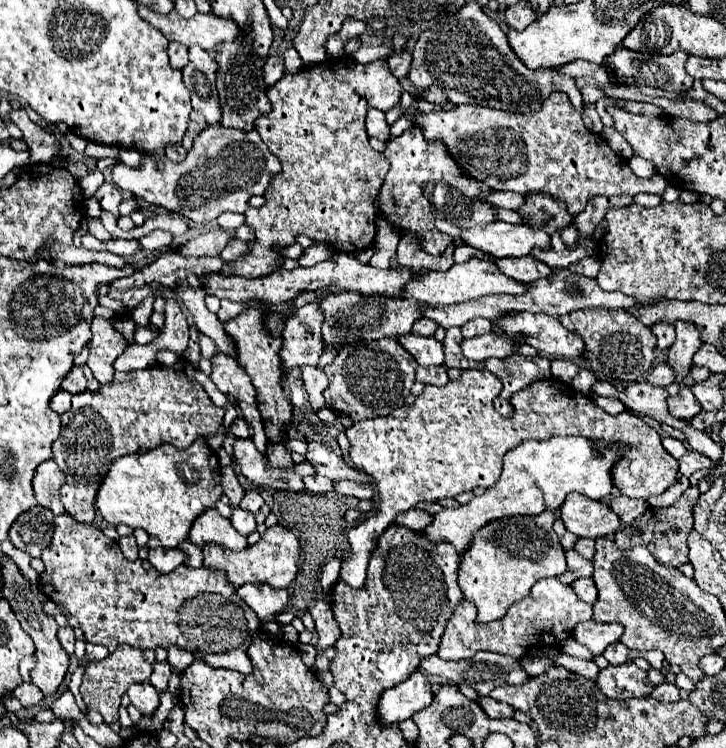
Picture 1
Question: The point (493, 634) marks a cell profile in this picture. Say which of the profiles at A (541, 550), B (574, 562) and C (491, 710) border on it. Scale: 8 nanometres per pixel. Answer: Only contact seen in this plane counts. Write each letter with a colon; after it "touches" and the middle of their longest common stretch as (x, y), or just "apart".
A: touches (510, 607)
B: touches (563, 582)
C: apart

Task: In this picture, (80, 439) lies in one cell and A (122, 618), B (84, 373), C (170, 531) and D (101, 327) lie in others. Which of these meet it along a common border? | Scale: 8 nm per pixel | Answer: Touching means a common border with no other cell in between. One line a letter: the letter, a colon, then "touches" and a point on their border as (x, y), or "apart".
A: touches (75, 519)
B: touches (87, 390)
C: touches (140, 452)
D: touches (111, 380)

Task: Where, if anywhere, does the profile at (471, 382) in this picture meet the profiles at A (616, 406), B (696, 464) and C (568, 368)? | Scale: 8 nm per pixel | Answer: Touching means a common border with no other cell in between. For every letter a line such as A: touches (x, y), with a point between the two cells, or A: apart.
A: touches (603, 409)
B: touches (678, 467)
C: touches (560, 380)

